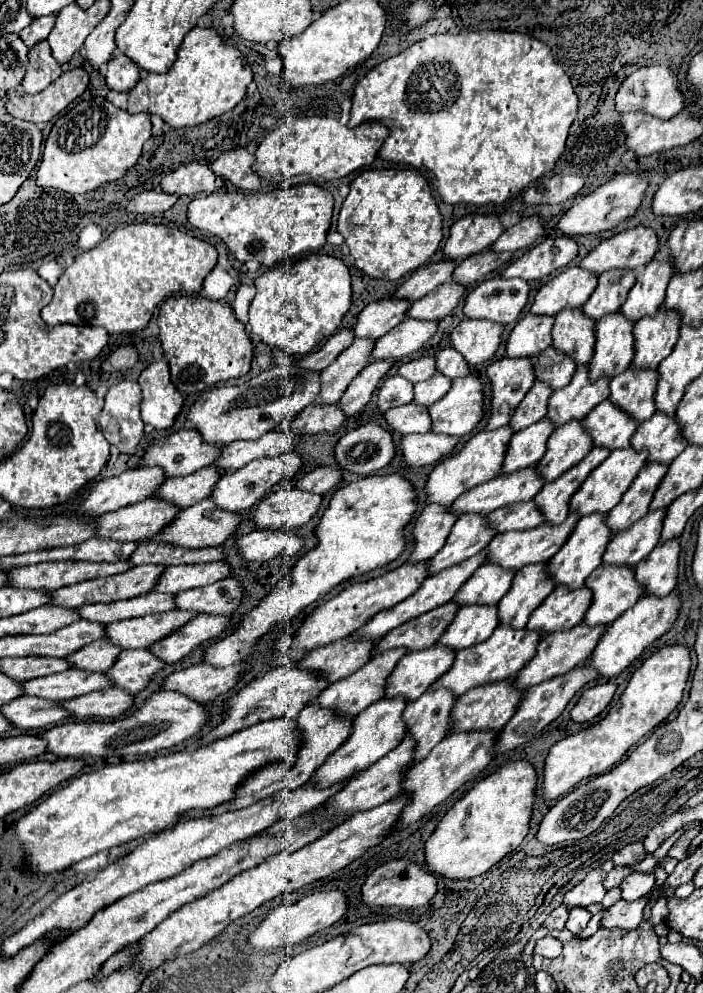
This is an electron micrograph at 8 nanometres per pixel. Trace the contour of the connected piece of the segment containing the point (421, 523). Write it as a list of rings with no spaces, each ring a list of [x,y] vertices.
[[[427,505],[415,521],[411,531],[413,535],[413,551],[407,563],[423,563],[433,557],[445,543],[453,523],[457,519],[449,519],[449,507]]]

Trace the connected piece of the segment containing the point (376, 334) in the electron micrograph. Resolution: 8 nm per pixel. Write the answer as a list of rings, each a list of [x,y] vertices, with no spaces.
[[[383,299],[367,305],[359,315],[357,323],[353,325],[353,333],[357,339],[381,339],[387,331],[399,325],[405,319],[407,301],[401,299]]]

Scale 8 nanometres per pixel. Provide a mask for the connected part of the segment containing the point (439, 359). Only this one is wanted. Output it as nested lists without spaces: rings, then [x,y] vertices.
[[[443,349],[435,357],[435,369],[437,369],[437,373],[441,373],[441,375],[445,375],[449,379],[459,379],[459,377],[469,375],[469,365],[453,349]]]

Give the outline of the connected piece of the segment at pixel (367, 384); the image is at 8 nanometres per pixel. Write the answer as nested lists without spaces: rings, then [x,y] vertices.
[[[377,361],[367,365],[347,387],[347,391],[341,395],[339,399],[339,407],[341,411],[351,417],[355,413],[359,413],[371,399],[371,393],[377,389],[379,381],[383,379],[383,375],[391,369],[393,361]]]

